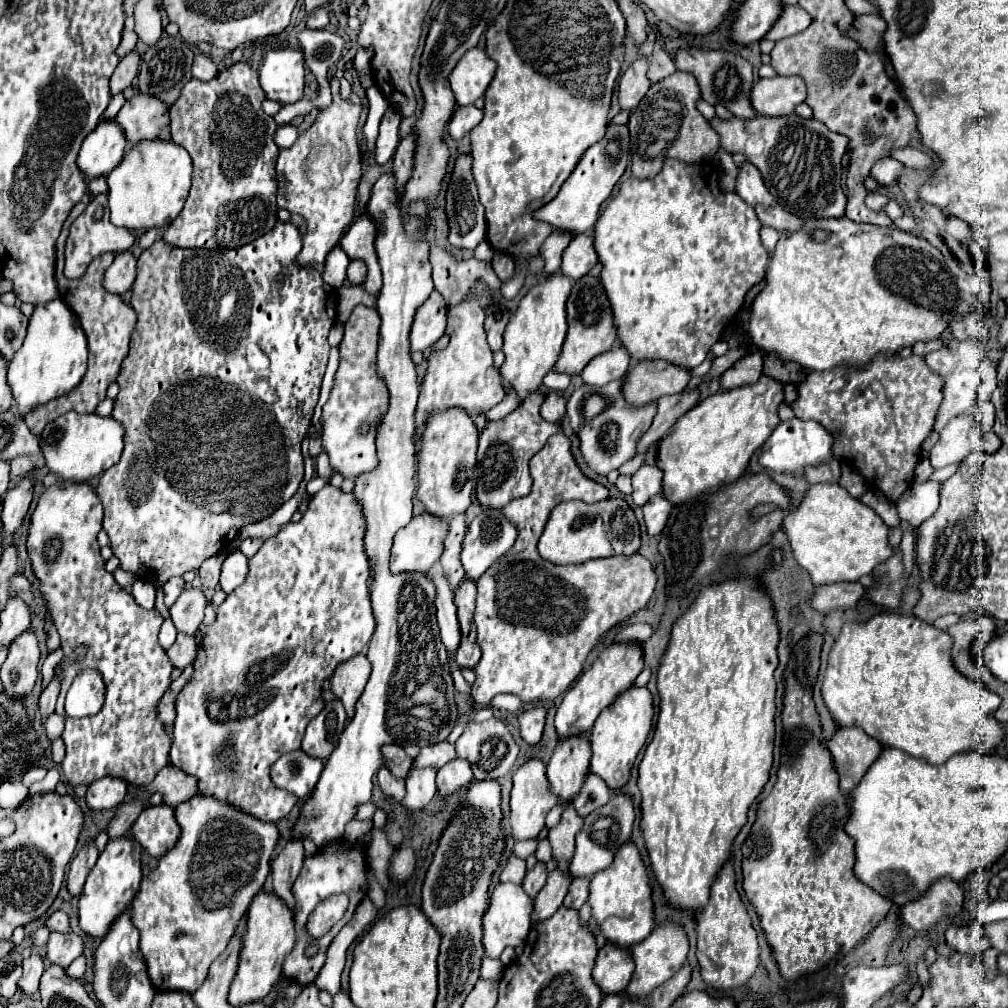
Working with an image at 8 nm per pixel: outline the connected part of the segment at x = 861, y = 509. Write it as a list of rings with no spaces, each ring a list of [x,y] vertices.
[[[838,483],[810,485],[800,505],[784,515],[780,527],[788,537],[794,559],[808,571],[814,585],[858,581],[862,575],[872,575],[874,567],[894,553],[888,547],[884,521]]]

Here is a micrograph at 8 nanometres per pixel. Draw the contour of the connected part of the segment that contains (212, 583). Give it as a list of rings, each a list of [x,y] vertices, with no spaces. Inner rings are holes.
[[[218,553],[218,555],[206,559],[206,561],[200,565],[198,575],[200,575],[202,583],[204,583],[208,589],[216,589],[216,587],[218,587],[218,577],[220,577],[222,561],[224,561],[224,555]]]

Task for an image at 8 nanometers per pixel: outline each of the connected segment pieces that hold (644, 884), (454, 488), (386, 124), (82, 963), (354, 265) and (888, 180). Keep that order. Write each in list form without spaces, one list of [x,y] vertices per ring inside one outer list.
[[[628,841],[616,853],[616,859],[610,867],[596,873],[588,887],[588,905],[592,909],[592,919],[598,923],[606,941],[618,947],[632,947],[646,939],[654,929],[654,915],[652,915],[652,889],[648,881],[646,867],[640,859],[640,853],[632,841]]]
[[[448,409],[434,413],[424,431],[424,439],[416,453],[418,489],[416,499],[424,509],[440,519],[450,519],[464,513],[470,505],[474,489],[474,465],[478,449],[478,429],[464,409]]]
[[[388,111],[380,121],[376,151],[374,151],[374,161],[378,165],[384,165],[386,161],[390,161],[394,157],[394,151],[396,151],[396,147],[400,143],[398,123],[400,123],[400,117],[396,113],[392,113],[392,111]]]
[[[80,955],[74,963],[70,963],[70,967],[66,969],[66,973],[70,975],[70,977],[74,977],[74,979],[80,979],[82,975],[84,975],[84,971],[86,971],[86,959]]]
[[[350,261],[348,267],[348,281],[352,285],[362,285],[366,279],[366,265],[362,261]]]
[[[880,159],[880,163],[876,163],[870,171],[870,177],[876,179],[880,185],[894,185],[898,181],[900,171],[904,169],[902,163],[898,163],[896,159]]]

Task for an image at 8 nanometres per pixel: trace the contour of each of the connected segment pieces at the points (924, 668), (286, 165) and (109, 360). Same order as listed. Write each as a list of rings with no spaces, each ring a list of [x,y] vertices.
[[[882,611],[876,613],[874,617],[870,617],[864,623],[852,621],[852,623],[844,623],[840,629],[840,635],[836,637],[830,657],[828,657],[828,667],[826,667],[826,675],[824,675],[824,683],[822,683],[822,697],[824,703],[828,707],[828,711],[832,713],[836,725],[856,725],[862,727],[868,735],[872,735],[874,739],[878,739],[884,747],[898,747],[902,751],[906,751],[912,757],[924,757],[930,763],[944,763],[948,761],[952,755],[956,753],[964,753],[964,751],[980,751],[980,753],[992,753],[994,747],[1000,743],[1000,739],[1004,737],[1004,731],[1000,727],[1000,723],[996,723],[996,707],[1000,705],[1000,697],[992,691],[988,691],[980,681],[968,679],[964,675],[960,675],[958,671],[954,671],[952,661],[950,661],[950,649],[952,649],[952,637],[946,631],[936,629],[930,623],[924,623],[922,619],[918,619],[916,615],[900,615],[900,613],[892,613],[892,611]]]
[[[330,79],[332,105],[322,109],[316,121],[296,139],[290,149],[278,151],[276,177],[278,177],[278,207],[302,215],[306,221],[304,245],[296,261],[300,267],[324,263],[326,255],[340,243],[346,227],[354,221],[356,187],[362,177],[362,155],[358,149],[356,127],[362,105],[348,103],[340,97],[340,83]]]
[[[84,195],[84,199],[80,199],[80,203],[72,209],[72,215],[66,219],[64,227],[62,227],[62,233],[56,241],[56,273],[54,273],[54,279],[58,283],[58,291],[60,291],[60,299],[78,315],[80,319],[80,325],[86,333],[86,339],[88,339],[88,349],[90,349],[90,359],[88,359],[88,371],[84,375],[84,379],[80,381],[80,385],[70,391],[68,395],[60,397],[60,399],[54,399],[52,403],[46,403],[44,407],[38,407],[36,411],[32,411],[30,415],[26,415],[26,425],[28,429],[34,433],[34,435],[40,435],[42,429],[46,427],[46,423],[50,423],[52,419],[68,413],[68,411],[76,411],[76,413],[92,413],[98,403],[106,397],[106,387],[110,383],[116,381],[118,373],[120,373],[120,365],[122,365],[122,359],[126,357],[128,353],[128,345],[130,345],[130,335],[134,331],[134,309],[122,301],[120,295],[112,295],[108,291],[102,289],[102,275],[106,271],[106,267],[112,263],[114,255],[100,255],[94,259],[94,263],[90,263],[86,275],[82,275],[80,279],[66,279],[62,269],[64,269],[64,243],[66,243],[66,237],[68,237],[68,229],[70,225],[74,223],[74,219],[80,215],[90,203],[90,197]]]

